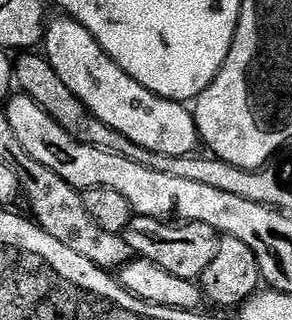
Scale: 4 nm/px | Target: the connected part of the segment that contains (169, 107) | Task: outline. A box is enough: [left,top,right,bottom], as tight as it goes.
[42,16,201,156]

